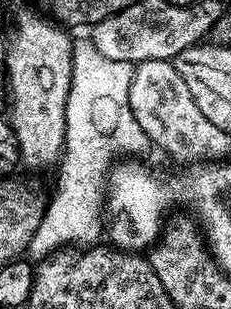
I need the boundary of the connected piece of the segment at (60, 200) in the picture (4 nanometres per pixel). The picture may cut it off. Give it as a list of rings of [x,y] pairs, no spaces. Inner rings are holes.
[[[90,39],[76,40],[74,46],[61,158],[63,174],[28,247],[28,254],[35,259],[45,259],[64,247],[96,246],[105,231],[105,186],[113,166],[120,159],[134,158],[139,155],[135,153],[149,149],[145,131],[130,110],[129,89],[136,66],[130,61],[105,59]]]

